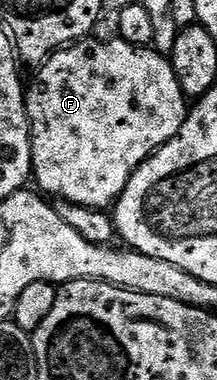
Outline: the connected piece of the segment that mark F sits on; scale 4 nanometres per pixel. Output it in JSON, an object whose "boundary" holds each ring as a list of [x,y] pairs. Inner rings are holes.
{"boundary":[[[85,39],[68,46],[67,49],[61,49],[59,53],[55,53],[43,65],[39,66],[37,73],[40,74],[37,75],[36,82],[27,86],[26,104],[28,107],[28,123],[32,126],[32,172],[34,181],[40,184],[38,186],[39,192],[49,198],[56,197],[55,199],[60,201],[69,201],[71,205],[81,205],[86,209],[104,211],[115,206],[116,200],[122,195],[126,185],[130,183],[137,167],[143,161],[148,160],[153,153],[157,153],[167,141],[178,135],[182,123],[190,112],[190,101],[184,96],[182,87],[178,83],[178,75],[167,56],[161,55],[151,48],[139,49],[133,45],[127,45],[119,39],[113,39],[113,41],[96,40]]]}

